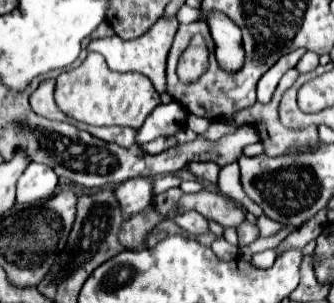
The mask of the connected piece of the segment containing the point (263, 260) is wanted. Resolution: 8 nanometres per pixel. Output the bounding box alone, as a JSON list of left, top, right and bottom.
[251,251,275,269]

